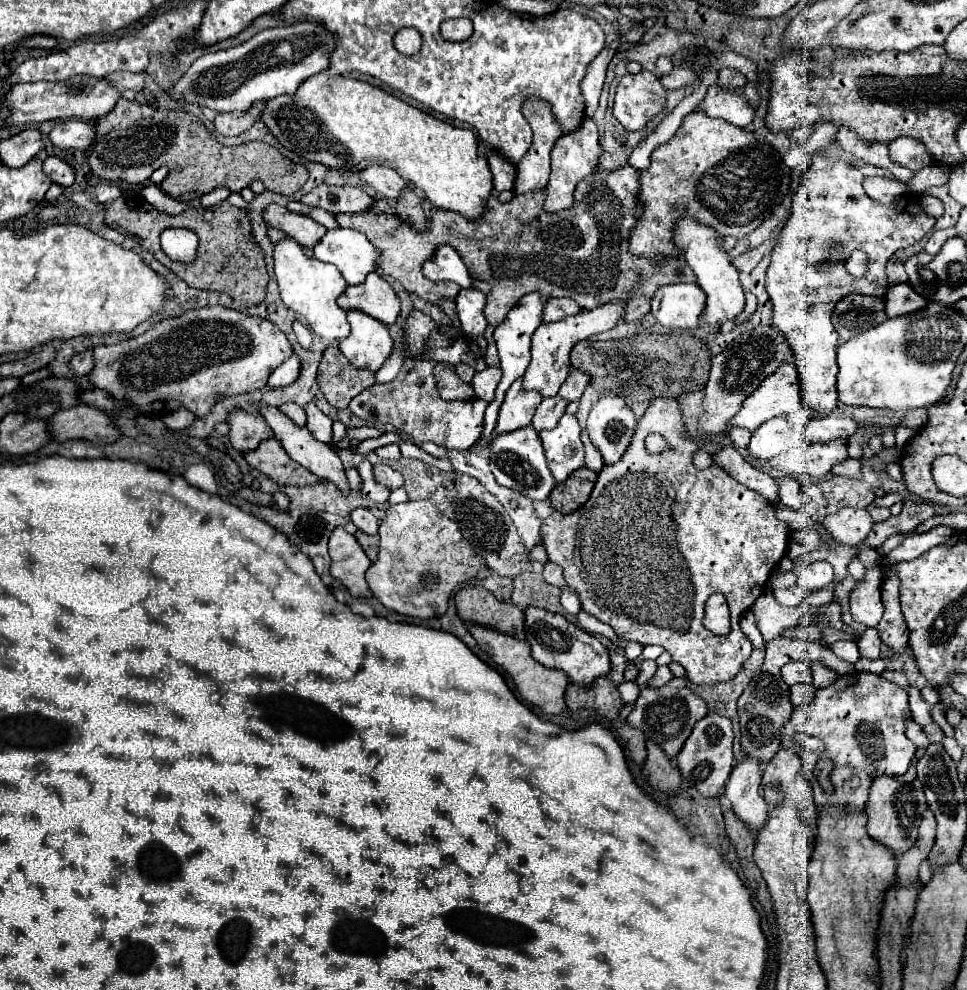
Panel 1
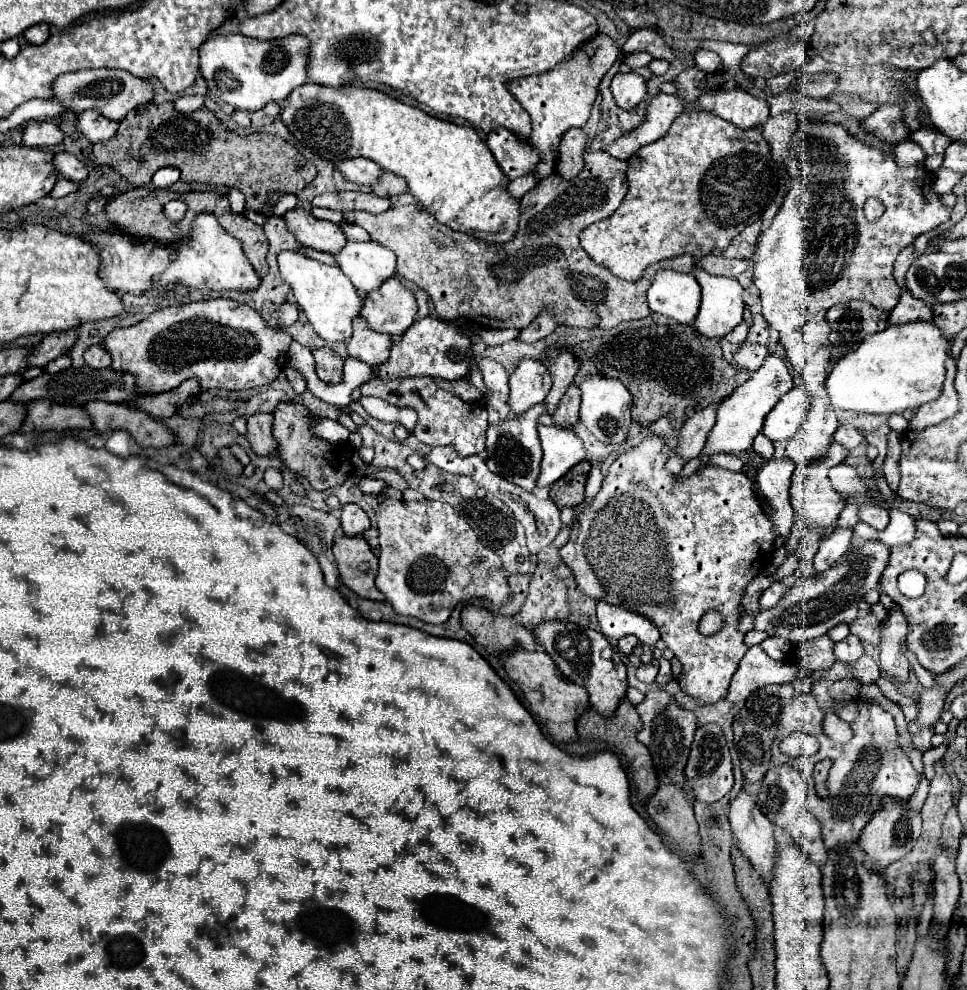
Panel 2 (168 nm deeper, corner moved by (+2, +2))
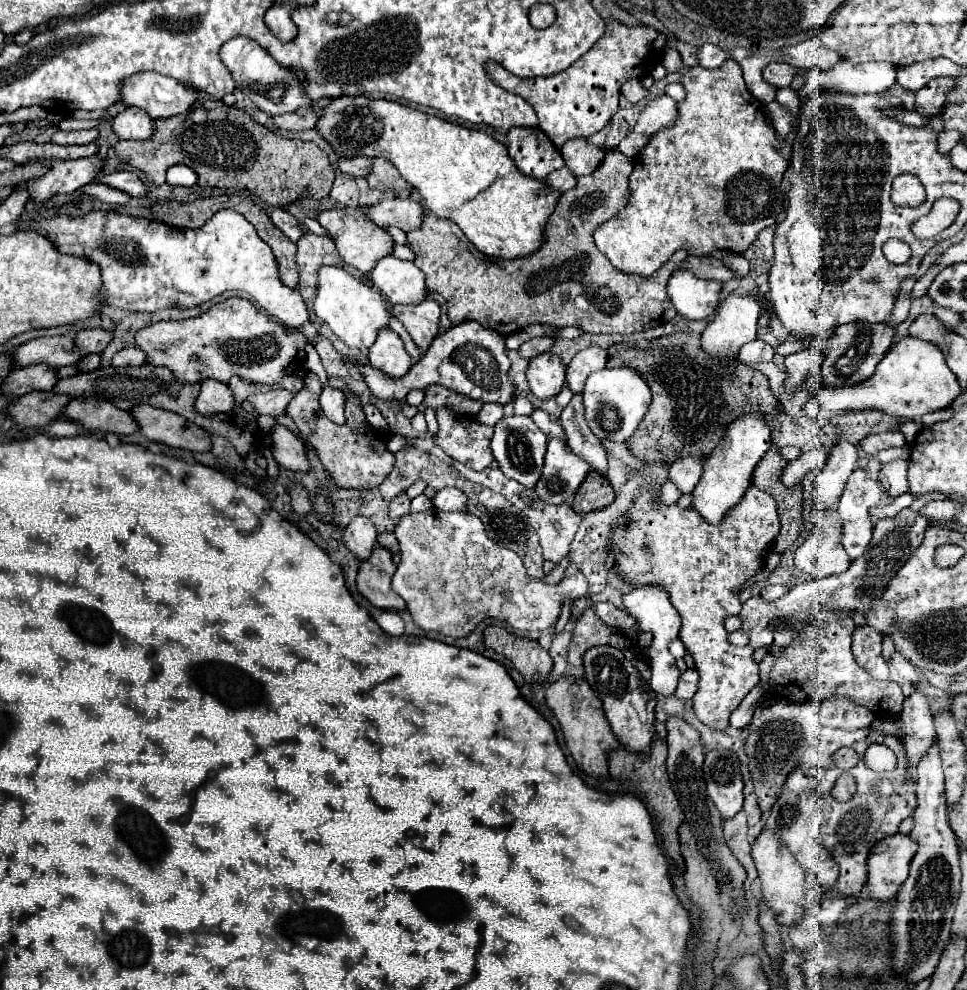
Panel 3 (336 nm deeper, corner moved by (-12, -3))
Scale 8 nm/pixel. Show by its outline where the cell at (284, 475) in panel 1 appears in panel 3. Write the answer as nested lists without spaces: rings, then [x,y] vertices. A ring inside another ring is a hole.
[[[310,372],[304,378],[304,388],[290,400],[286,414],[300,428],[300,436],[304,438],[304,442],[316,448],[322,464],[332,474],[332,480],[336,486],[340,486],[340,488],[376,488],[384,482],[384,478],[394,468],[394,454],[388,452],[388,448],[386,448],[386,444],[390,440],[390,432],[376,430],[366,422],[360,398],[348,390],[344,380],[340,380],[340,378],[328,380],[328,386],[332,386],[332,388],[340,388],[338,384],[342,384],[342,392],[346,392],[346,412],[344,412],[346,424],[338,426],[324,416],[324,412],[318,404],[324,384],[318,380],[318,376],[314,372]]]

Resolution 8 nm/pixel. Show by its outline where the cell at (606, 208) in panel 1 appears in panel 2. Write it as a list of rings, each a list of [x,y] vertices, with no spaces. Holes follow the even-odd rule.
[[[586,151],[584,161],[586,161],[584,169],[574,179],[564,181],[554,173],[542,179],[534,189],[530,189],[522,197],[520,229],[510,241],[502,245],[490,245],[472,235],[454,231],[438,223],[436,217],[432,217],[430,213],[426,213],[426,209],[420,209],[416,205],[388,209],[380,215],[372,215],[366,211],[352,211],[352,213],[344,213],[344,217],[354,225],[364,227],[374,241],[382,243],[384,247],[396,253],[396,259],[398,259],[396,275],[424,289],[434,301],[436,313],[446,321],[456,321],[458,317],[464,317],[484,329],[508,329],[508,327],[524,329],[524,325],[528,325],[538,313],[542,313],[544,307],[554,305],[554,315],[560,321],[560,325],[612,329],[622,321],[644,319],[650,315],[650,309],[646,303],[646,289],[652,285],[654,275],[658,271],[674,269],[678,273],[692,273],[692,269],[696,267],[696,261],[690,255],[680,255],[676,259],[660,261],[656,265],[650,265],[644,277],[638,281],[624,281],[616,277],[614,273],[610,273],[608,267],[596,265],[588,257],[588,253],[582,249],[578,235],[588,225],[608,219],[620,207],[628,191],[628,181],[626,181],[628,163],[608,155],[606,151]]]

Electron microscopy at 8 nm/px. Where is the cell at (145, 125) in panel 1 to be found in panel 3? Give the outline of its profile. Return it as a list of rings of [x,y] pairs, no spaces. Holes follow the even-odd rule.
[[[222,100],[196,102],[190,112],[156,120],[154,134],[148,140],[120,140],[116,156],[132,168],[146,174],[148,182],[160,186],[166,182],[166,170],[174,164],[186,164],[198,174],[198,186],[248,190],[270,206],[286,207],[300,198],[324,198],[334,182],[334,168],[326,152],[314,142],[290,140],[258,124],[250,114]]]

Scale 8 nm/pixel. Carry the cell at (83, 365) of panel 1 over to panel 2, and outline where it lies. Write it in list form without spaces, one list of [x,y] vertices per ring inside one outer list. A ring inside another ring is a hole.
[[[94,345],[84,353],[84,361],[92,369],[104,369],[110,365],[110,355],[102,349],[102,345]],[[104,357],[106,357],[106,363],[104,363]]]

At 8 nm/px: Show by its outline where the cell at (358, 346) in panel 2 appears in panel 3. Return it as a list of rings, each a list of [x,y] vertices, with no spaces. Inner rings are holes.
[[[388,328],[378,334],[378,340],[370,348],[368,358],[374,368],[390,376],[404,376],[412,366],[412,358],[404,348],[402,338]]]

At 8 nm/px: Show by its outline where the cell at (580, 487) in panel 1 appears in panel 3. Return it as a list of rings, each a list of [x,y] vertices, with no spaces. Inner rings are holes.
[[[592,470],[586,476],[586,480],[582,482],[582,486],[578,488],[578,494],[574,496],[572,508],[578,514],[588,514],[588,512],[602,510],[602,508],[610,506],[614,502],[614,496],[616,494],[614,494],[610,482]]]

